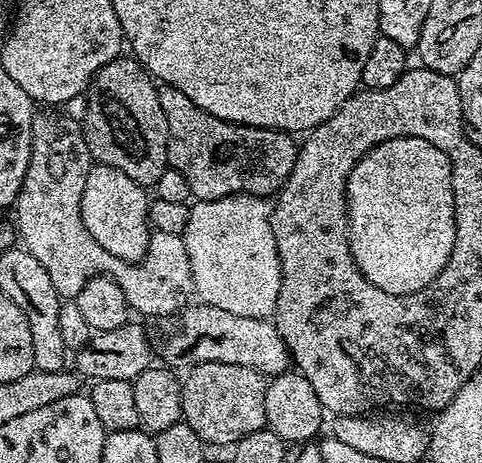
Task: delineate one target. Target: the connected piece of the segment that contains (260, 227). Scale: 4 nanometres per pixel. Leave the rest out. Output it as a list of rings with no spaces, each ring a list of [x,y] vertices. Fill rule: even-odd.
[[[230,195],[220,199],[205,199],[196,202],[191,207],[187,227],[183,230],[185,249],[189,249],[189,265],[193,265],[193,281],[195,282],[195,295],[202,302],[213,305],[217,309],[225,309],[228,313],[237,313],[237,317],[253,317],[265,319],[274,316],[277,305],[277,293],[281,289],[281,261],[277,257],[277,241],[273,241],[273,225],[271,224],[272,204],[261,195]]]

